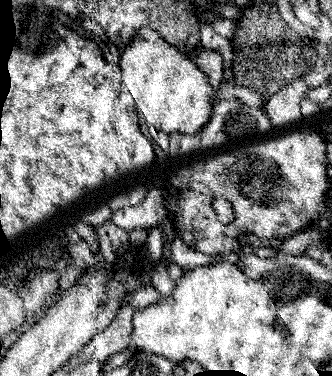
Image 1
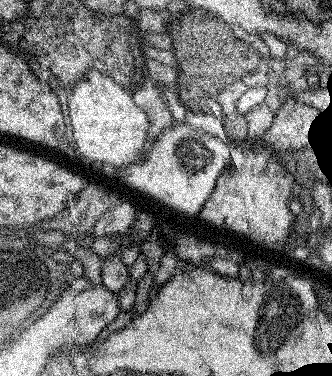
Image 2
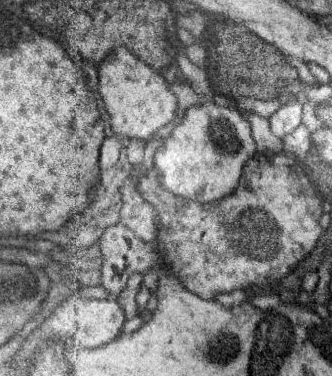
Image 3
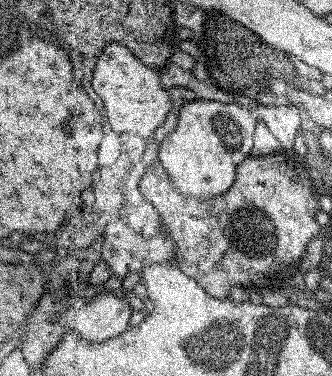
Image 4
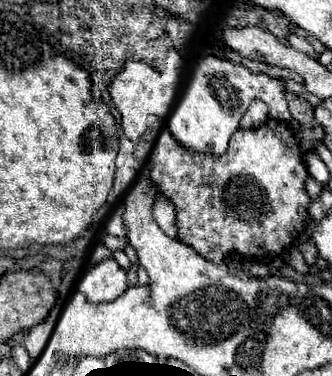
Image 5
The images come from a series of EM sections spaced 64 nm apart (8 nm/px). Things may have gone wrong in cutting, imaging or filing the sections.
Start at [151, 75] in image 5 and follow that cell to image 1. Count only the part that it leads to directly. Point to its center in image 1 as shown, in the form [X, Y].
[163, 87]

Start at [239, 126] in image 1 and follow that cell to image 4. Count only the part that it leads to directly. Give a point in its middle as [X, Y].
[201, 157]

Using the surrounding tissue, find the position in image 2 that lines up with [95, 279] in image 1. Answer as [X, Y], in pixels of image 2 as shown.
[79, 303]

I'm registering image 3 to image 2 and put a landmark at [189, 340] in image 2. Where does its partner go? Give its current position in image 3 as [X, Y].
[188, 359]

